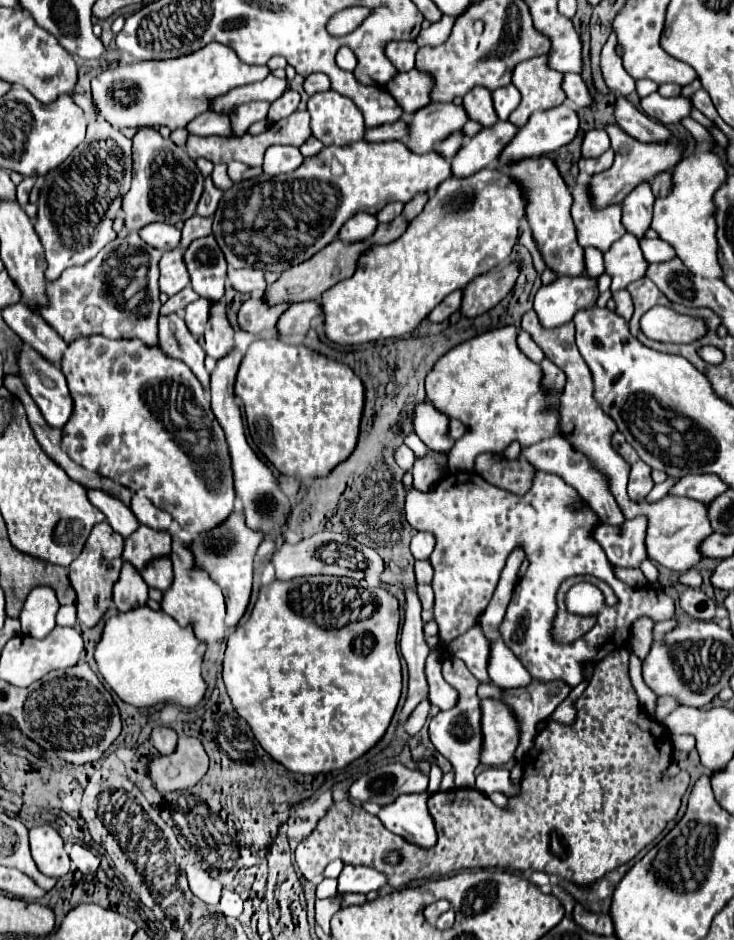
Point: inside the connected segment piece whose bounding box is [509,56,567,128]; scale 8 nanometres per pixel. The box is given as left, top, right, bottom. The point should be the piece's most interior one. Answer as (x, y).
(540, 86)

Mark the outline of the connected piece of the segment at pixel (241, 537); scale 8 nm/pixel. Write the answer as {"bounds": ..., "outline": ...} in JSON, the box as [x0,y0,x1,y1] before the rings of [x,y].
{"bounds":[189,508,265,628],"outline":[[[235,508],[225,522],[217,524],[209,532],[201,532],[189,544],[189,550],[193,552],[193,558],[195,558],[195,568],[205,570],[209,574],[209,578],[213,582],[217,582],[223,590],[223,596],[225,596],[225,602],[227,602],[225,624],[229,628],[237,626],[237,622],[241,620],[241,616],[243,616],[243,612],[249,604],[251,578],[253,578],[251,576],[253,574],[253,558],[255,558],[255,552],[257,552],[259,544],[263,542],[263,538],[265,538],[265,534],[261,530],[251,530],[245,524],[243,510]]]}

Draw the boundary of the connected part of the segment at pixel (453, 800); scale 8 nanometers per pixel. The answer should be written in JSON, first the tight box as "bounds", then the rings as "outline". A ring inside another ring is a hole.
{"bounds":[295,652,689,888],"outline":[[[613,652],[609,658],[603,658],[603,662],[597,662],[597,668],[595,668],[595,674],[591,676],[591,682],[589,686],[585,688],[585,692],[577,698],[575,702],[575,710],[577,710],[577,716],[575,716],[575,722],[565,726],[565,724],[551,724],[551,720],[545,724],[545,728],[535,736],[535,742],[533,742],[533,748],[525,754],[523,758],[523,778],[521,778],[521,792],[515,796],[515,798],[509,798],[509,806],[507,808],[499,808],[495,806],[485,794],[481,794],[479,790],[475,788],[451,788],[447,792],[435,792],[431,798],[429,798],[429,812],[435,820],[435,826],[437,826],[437,834],[439,834],[439,840],[433,848],[419,848],[411,842],[407,842],[405,838],[389,832],[381,820],[377,816],[371,816],[369,812],[365,812],[361,806],[355,806],[351,800],[341,800],[341,802],[333,802],[327,810],[327,814],[319,820],[319,824],[315,826],[315,830],[297,846],[295,850],[295,860],[297,860],[297,866],[301,870],[301,874],[311,880],[311,882],[321,882],[321,872],[325,870],[325,866],[339,858],[343,860],[343,864],[351,864],[351,866],[369,866],[369,868],[375,868],[377,872],[383,872],[387,876],[387,884],[393,886],[393,888],[403,888],[407,882],[415,880],[415,878],[431,878],[431,876],[445,876],[453,870],[461,870],[461,868],[513,868],[513,870],[541,870],[541,872],[547,872],[547,874],[557,874],[565,880],[571,880],[579,886],[583,884],[591,884],[599,878],[603,878],[609,870],[617,868],[619,864],[625,864],[629,862],[631,858],[635,858],[649,842],[653,842],[661,832],[663,828],[667,826],[667,822],[671,818],[675,818],[677,810],[679,810],[679,804],[681,804],[681,796],[685,794],[687,786],[689,786],[689,774],[687,772],[679,772],[677,776],[671,776],[667,778],[665,772],[673,760],[673,744],[669,740],[669,730],[665,726],[661,726],[657,720],[653,720],[649,714],[645,714],[645,710],[641,708],[639,704],[639,698],[631,686],[631,680],[629,680],[629,654],[627,652]],[[387,850],[399,850],[401,856],[403,856],[403,862],[401,866],[389,866],[383,862],[383,854]]]}

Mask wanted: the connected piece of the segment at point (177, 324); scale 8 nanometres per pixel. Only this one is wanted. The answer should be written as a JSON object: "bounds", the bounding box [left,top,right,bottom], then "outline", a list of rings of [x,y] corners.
{"bounds":[159,314,209,386],"outline":[[[169,314],[159,318],[159,344],[165,348],[165,352],[189,364],[189,368],[193,368],[201,384],[207,386],[209,372],[203,366],[205,352],[195,340],[195,336],[187,330],[185,320],[179,314]]]}

